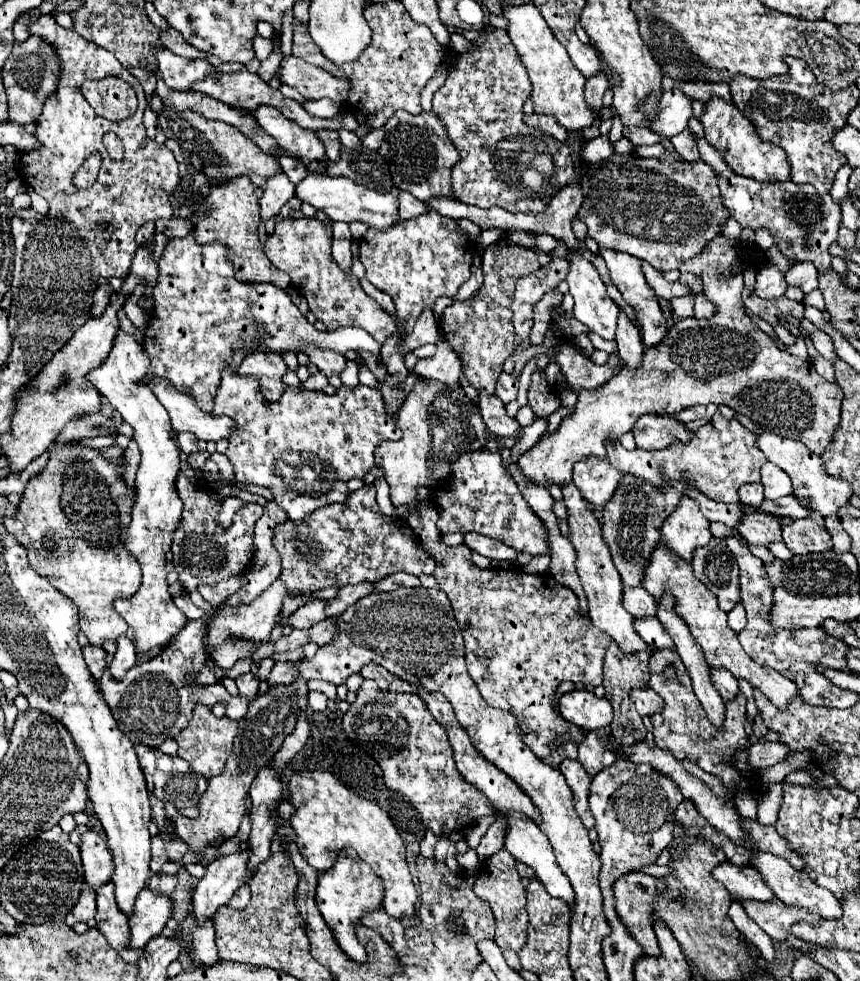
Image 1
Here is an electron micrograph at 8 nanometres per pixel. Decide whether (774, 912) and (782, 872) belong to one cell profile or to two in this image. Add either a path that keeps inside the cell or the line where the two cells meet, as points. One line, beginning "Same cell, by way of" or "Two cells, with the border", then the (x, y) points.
Two cells, with the border (777, 899), (780, 899), (783, 903), (785, 903), (786, 906), (798, 907), (802, 910), (807, 910), (809, 913), (819, 914), (821, 915), (822, 919)

